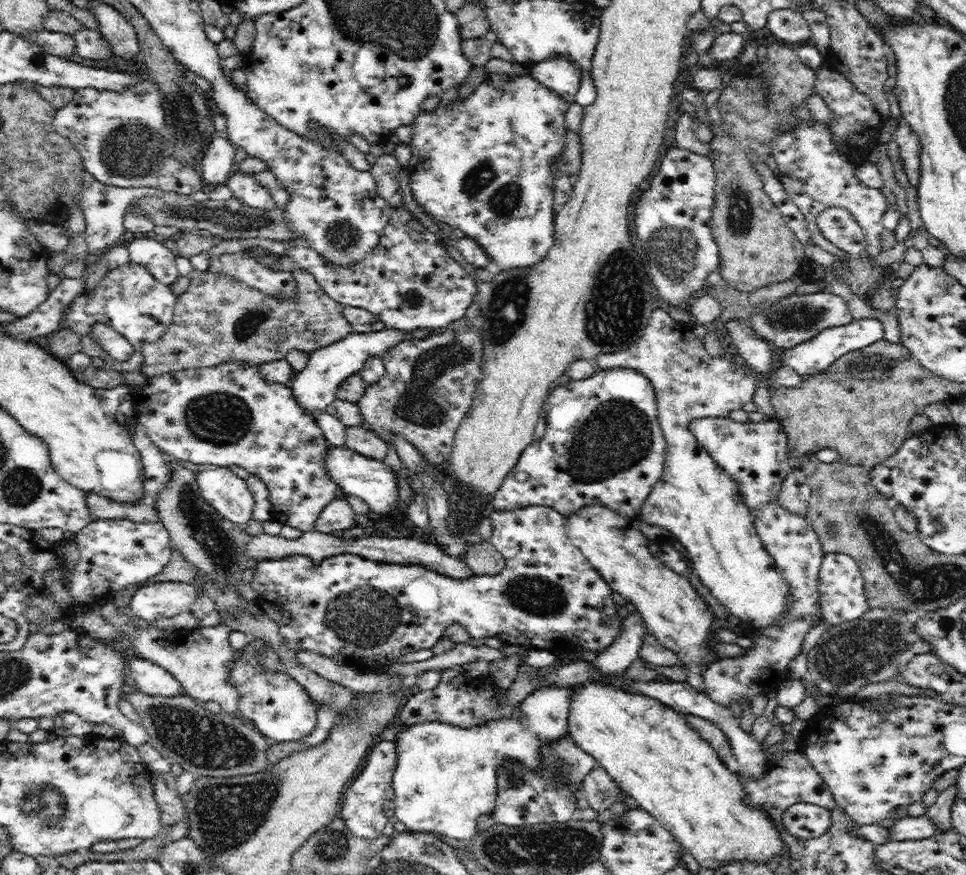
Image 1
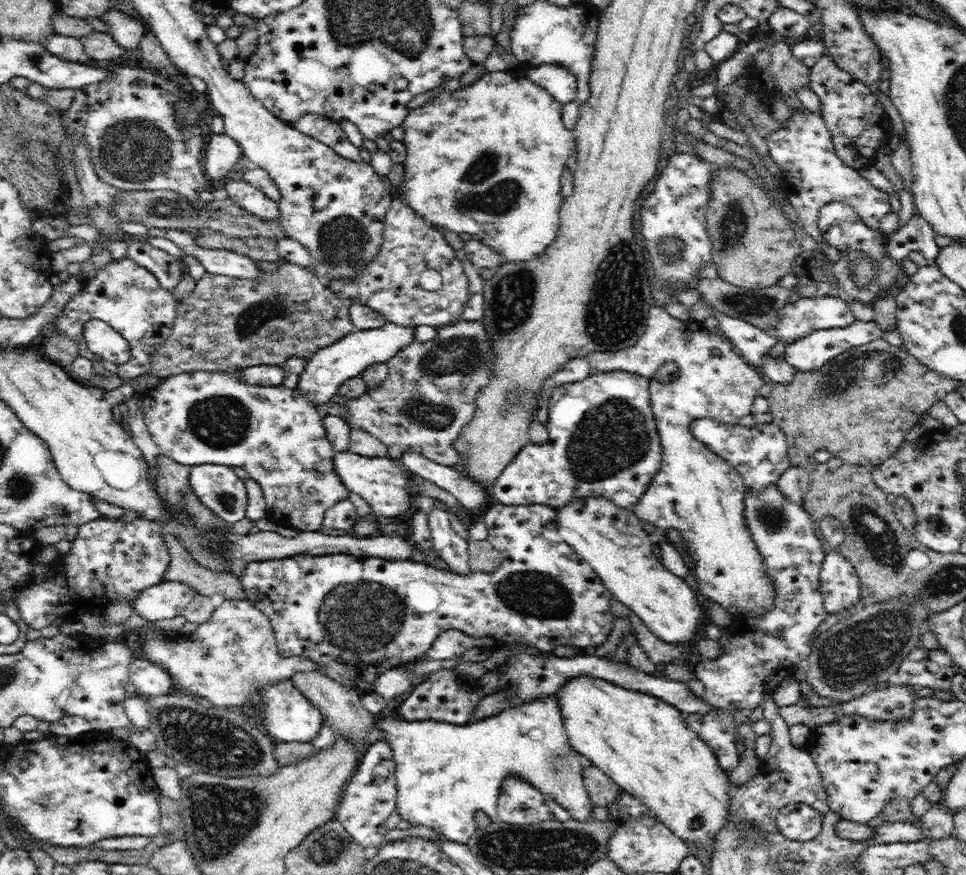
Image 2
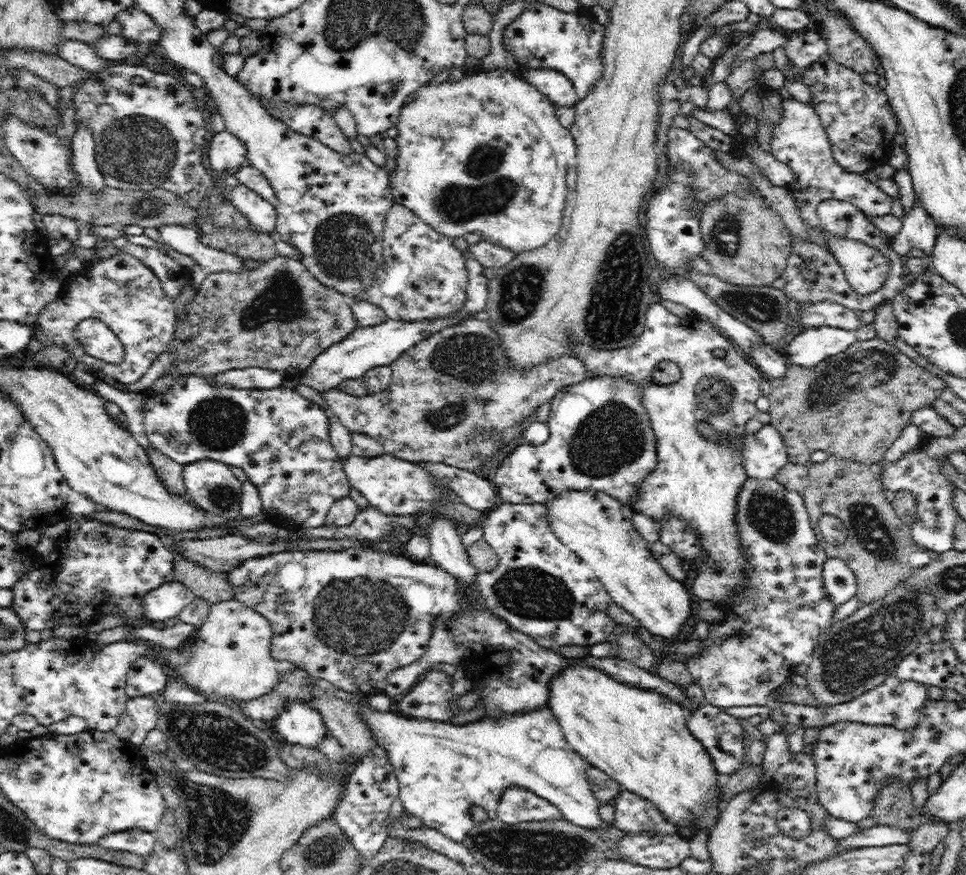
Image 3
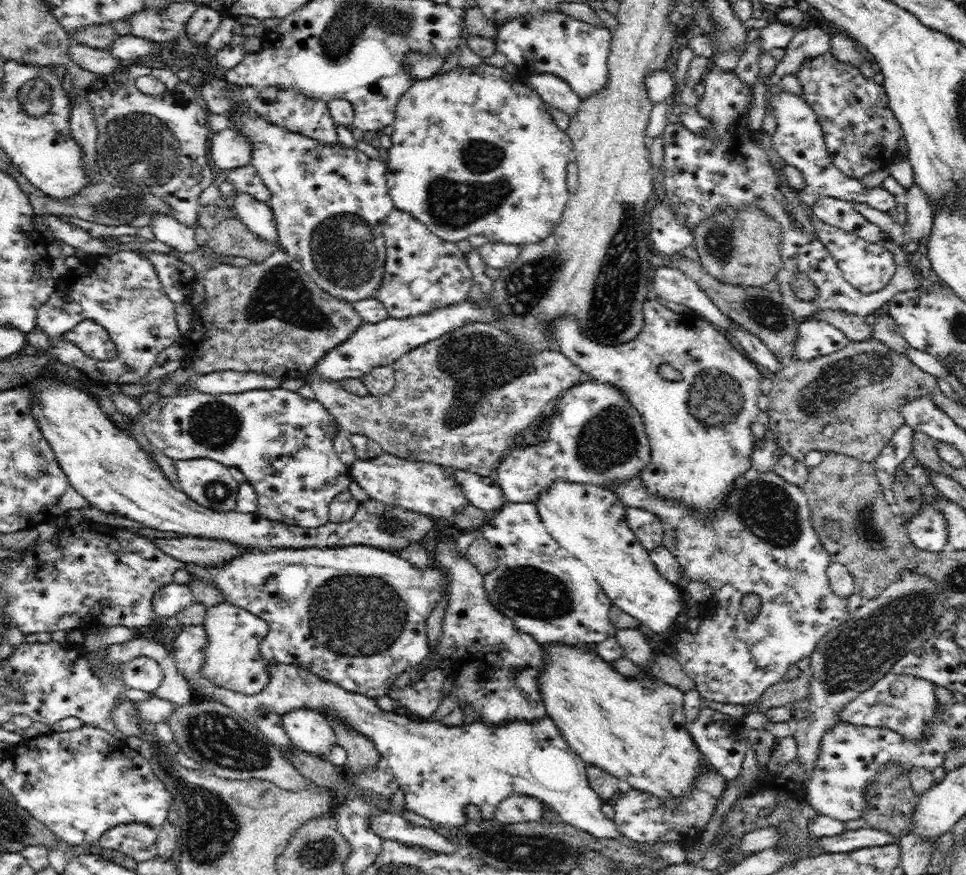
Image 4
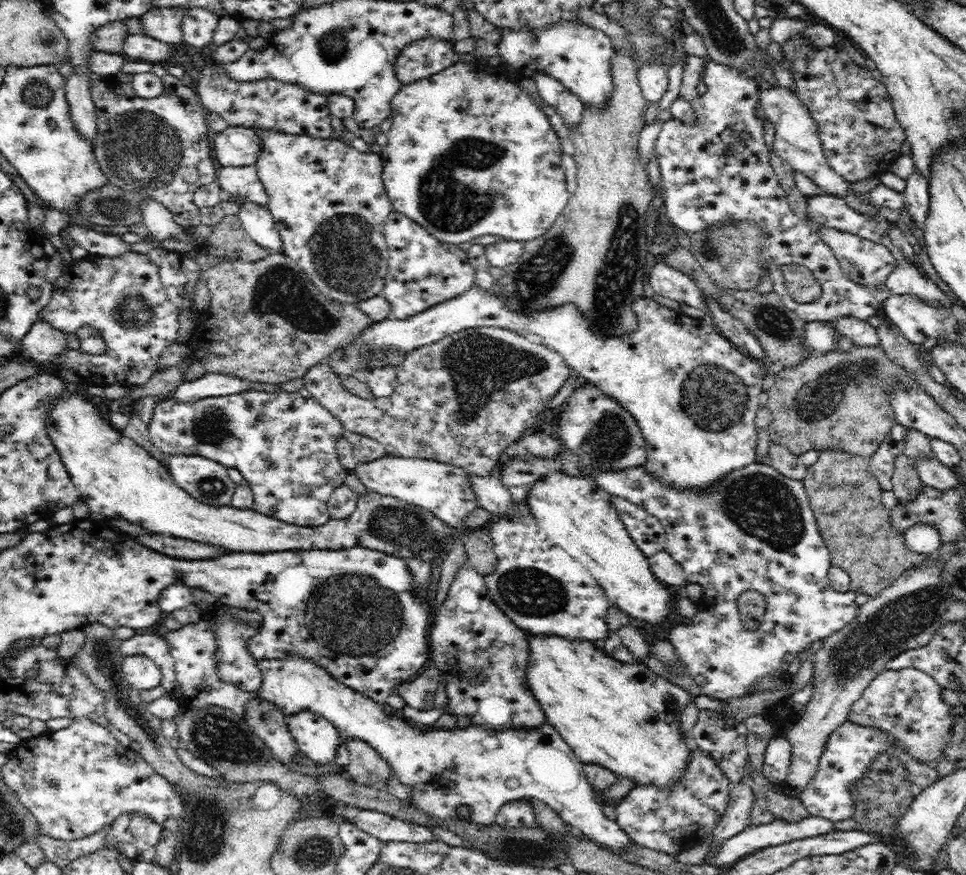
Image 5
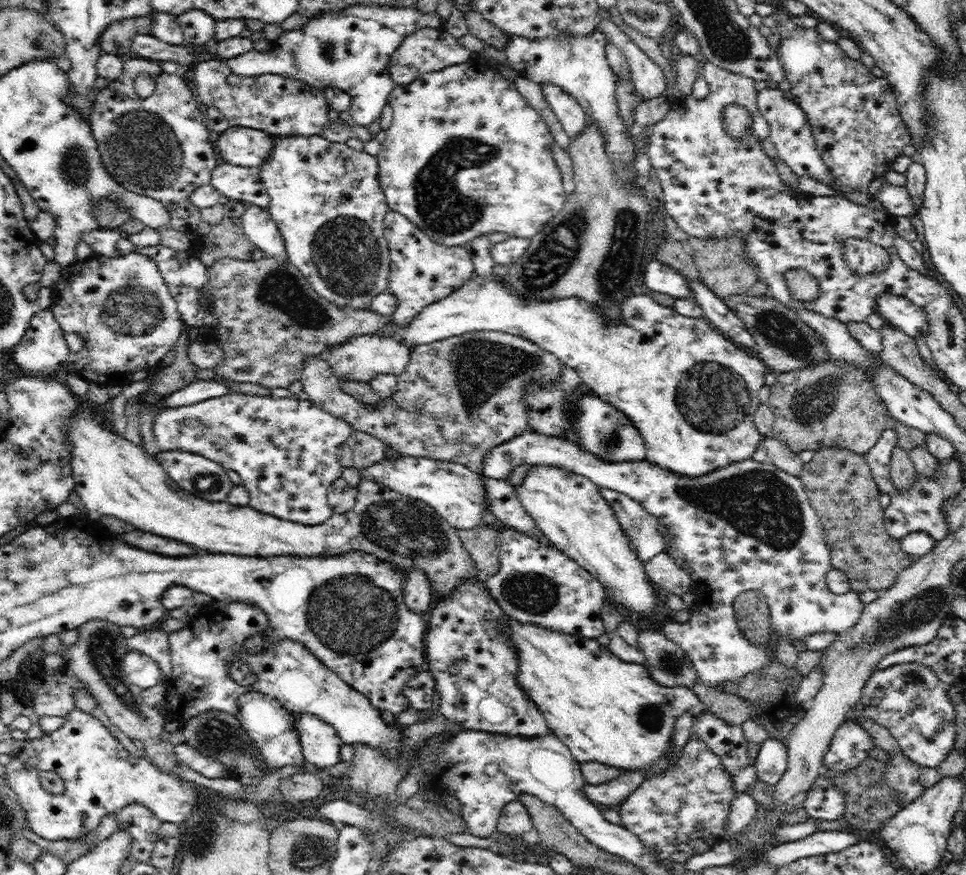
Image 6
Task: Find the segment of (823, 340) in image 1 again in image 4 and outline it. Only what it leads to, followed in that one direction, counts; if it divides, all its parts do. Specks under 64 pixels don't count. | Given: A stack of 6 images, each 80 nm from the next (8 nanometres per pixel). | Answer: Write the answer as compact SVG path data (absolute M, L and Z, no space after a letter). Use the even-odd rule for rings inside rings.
M808 319L799 324L793 356L802 361L814 361L818 356L839 351L849 341L842 330L832 326L828 321Z

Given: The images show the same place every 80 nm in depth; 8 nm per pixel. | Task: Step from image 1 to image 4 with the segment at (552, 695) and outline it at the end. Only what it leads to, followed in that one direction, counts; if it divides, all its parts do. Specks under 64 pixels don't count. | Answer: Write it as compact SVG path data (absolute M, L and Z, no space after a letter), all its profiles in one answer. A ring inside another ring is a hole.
M184 626L177 635L168 646L178 672L192 689L192 702L220 702L249 720L259 707L280 715L297 708L322 714L326 711L334 713L336 719L342 719L350 728L372 739L381 758L399 782L399 788L404 790L406 810L440 824L453 837L458 836L460 828L468 821L464 813L468 804L478 806L482 818L490 820L495 818L500 802L514 794L533 796L556 811L559 820L589 832L598 840L620 835L615 821L602 813L603 799L590 788L585 769L587 764L569 746L548 714L538 720L519 720L502 725L483 723L478 719L458 726L443 724L441 720L417 720L416 717L381 710L375 699L348 692L299 664L276 662L268 664L270 680L266 688L258 694L246 696L221 688L200 676L204 651L208 648L204 626Z

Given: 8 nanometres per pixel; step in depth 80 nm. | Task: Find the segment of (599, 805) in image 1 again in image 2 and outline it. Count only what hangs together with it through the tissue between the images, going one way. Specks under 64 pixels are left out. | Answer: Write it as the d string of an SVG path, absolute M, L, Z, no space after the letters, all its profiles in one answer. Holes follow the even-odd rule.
M586 764L583 770L585 789L594 807L614 805L622 789L597 766Z

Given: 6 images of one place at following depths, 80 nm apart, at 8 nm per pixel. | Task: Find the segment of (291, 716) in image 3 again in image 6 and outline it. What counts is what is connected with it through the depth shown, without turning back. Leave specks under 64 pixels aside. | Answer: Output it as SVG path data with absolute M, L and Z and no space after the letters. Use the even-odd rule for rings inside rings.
M304 713L296 716L295 727L309 767L317 771L342 761L340 753L343 742L331 724L316 715Z

